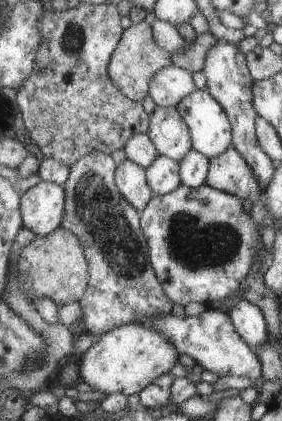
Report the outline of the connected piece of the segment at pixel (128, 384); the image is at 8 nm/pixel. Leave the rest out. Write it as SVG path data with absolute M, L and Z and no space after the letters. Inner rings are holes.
M129 323L107 331L79 360L80 380L106 396L123 393L128 397L139 395L158 376L170 373L180 353L165 333L143 325Z

